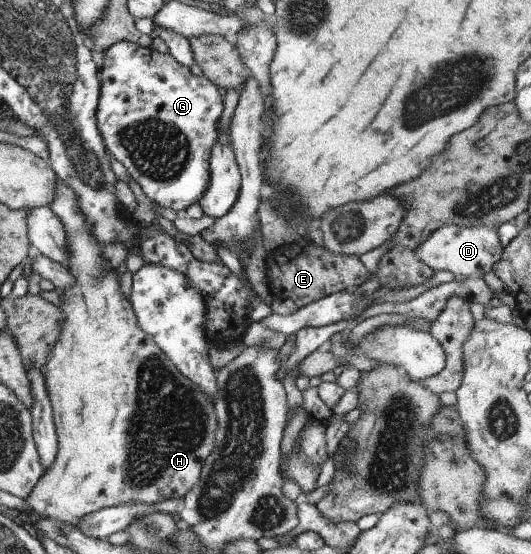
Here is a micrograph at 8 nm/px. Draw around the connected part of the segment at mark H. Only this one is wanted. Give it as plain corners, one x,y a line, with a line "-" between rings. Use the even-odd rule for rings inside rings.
57,180
54,198
52,198
52,202
47,207
58,216
58,220
62,222
64,234
68,236
68,260
66,262
68,262
68,272
74,278
74,286
62,291
62,304
59,306
63,317
62,322
60,322
60,334
58,334
56,344
48,352
46,364
42,367
55,428
56,458
52,460
52,466
43,472
38,482
34,485
32,492
24,499
24,502
41,519
58,520
58,522
64,522
64,524
70,524
70,526
77,528
76,524
80,522
82,516
106,507
125,505
126,503
156,504
156,502
168,500
172,496
182,499
186,492
196,484
202,463
212,452
216,417
214,416
213,402
210,402
210,398
200,388
196,388
196,384
192,384
188,378
184,378
170,360
166,358
166,355
160,351
160,348
154,344
154,340
138,328
130,303
120,292
116,271
110,270
110,268
106,270
107,263
102,258
102,244
98,244
94,240
94,236
92,236
84,216
82,216
80,208
76,206
76,194
68,186
64,186
60,180

